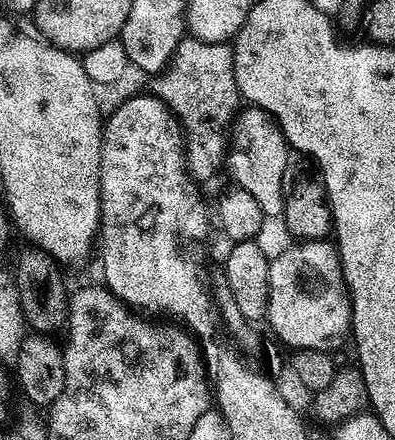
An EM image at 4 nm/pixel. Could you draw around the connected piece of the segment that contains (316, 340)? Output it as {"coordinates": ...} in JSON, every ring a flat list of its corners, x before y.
{"coordinates":[[326,239,307,240,293,246,269,263,269,302,265,324,275,331,281,343,288,344,288,349,334,353,335,348,342,346,343,339,348,339,351,330,351,300,343,282,337,249]]}

